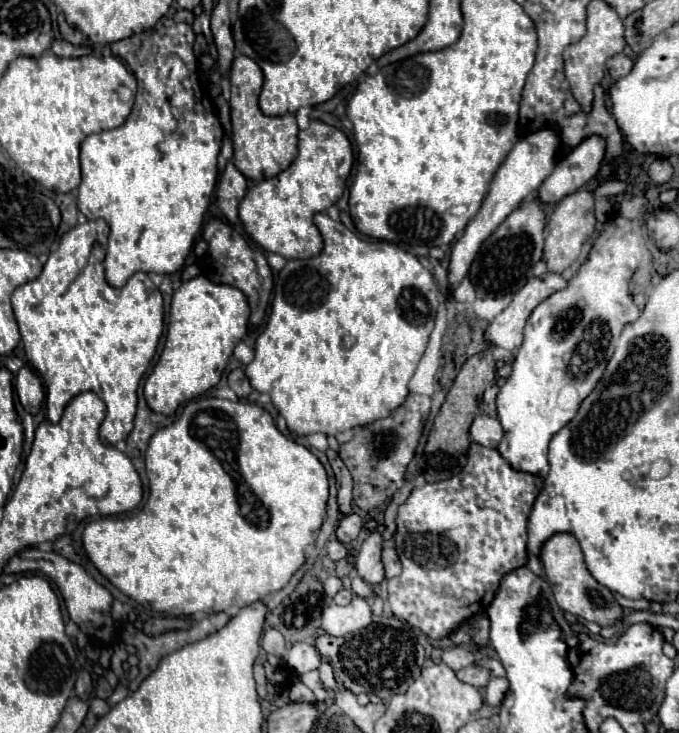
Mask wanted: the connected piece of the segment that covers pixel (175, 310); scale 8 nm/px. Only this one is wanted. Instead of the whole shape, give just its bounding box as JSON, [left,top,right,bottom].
[144,275,248,415]

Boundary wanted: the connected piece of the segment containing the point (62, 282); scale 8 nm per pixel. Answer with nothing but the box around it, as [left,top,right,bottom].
[12,219,164,445]

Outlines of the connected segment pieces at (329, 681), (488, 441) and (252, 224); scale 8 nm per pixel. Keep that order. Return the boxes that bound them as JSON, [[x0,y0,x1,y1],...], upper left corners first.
[[320,661,336,689],[470,413,504,447],[238,121,354,259]]

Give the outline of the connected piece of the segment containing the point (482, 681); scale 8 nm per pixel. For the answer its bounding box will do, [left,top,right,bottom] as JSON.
[456,665,490,689]

